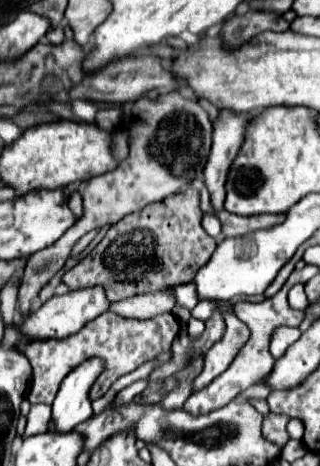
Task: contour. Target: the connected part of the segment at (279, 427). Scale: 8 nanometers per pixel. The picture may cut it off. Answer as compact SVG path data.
M270 413L264 419L264 437L268 441L272 441L278 447L284 447L290 439L290 435L286 433L286 423L290 421L290 417L282 417L282 415L274 415Z

